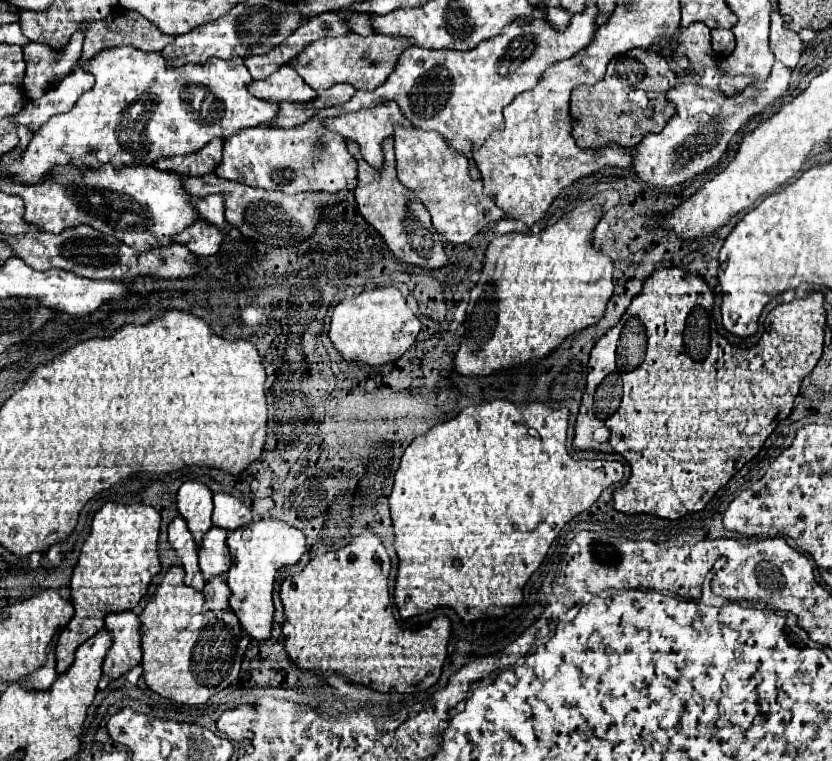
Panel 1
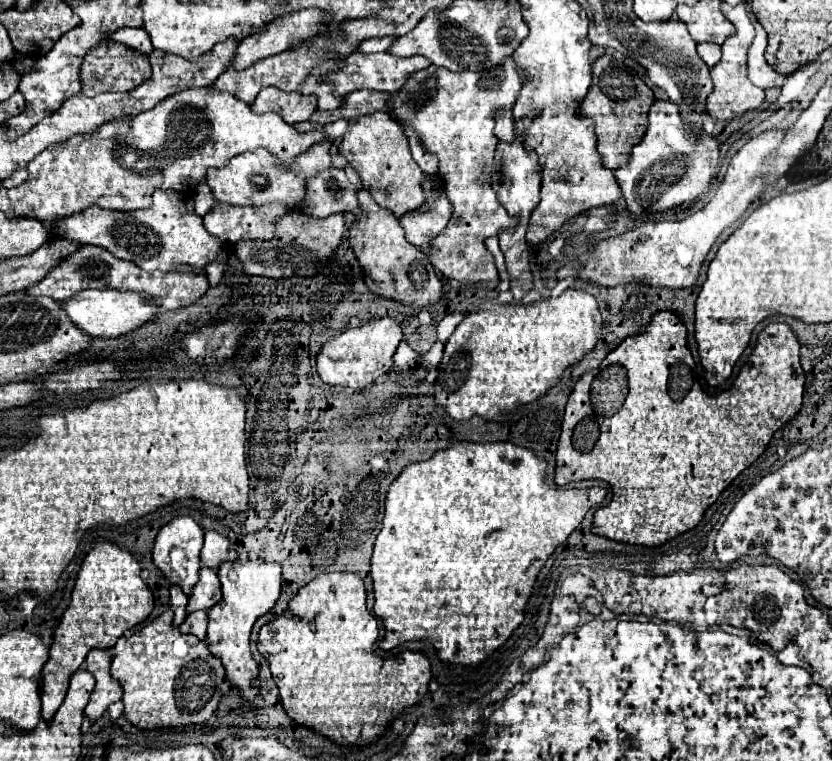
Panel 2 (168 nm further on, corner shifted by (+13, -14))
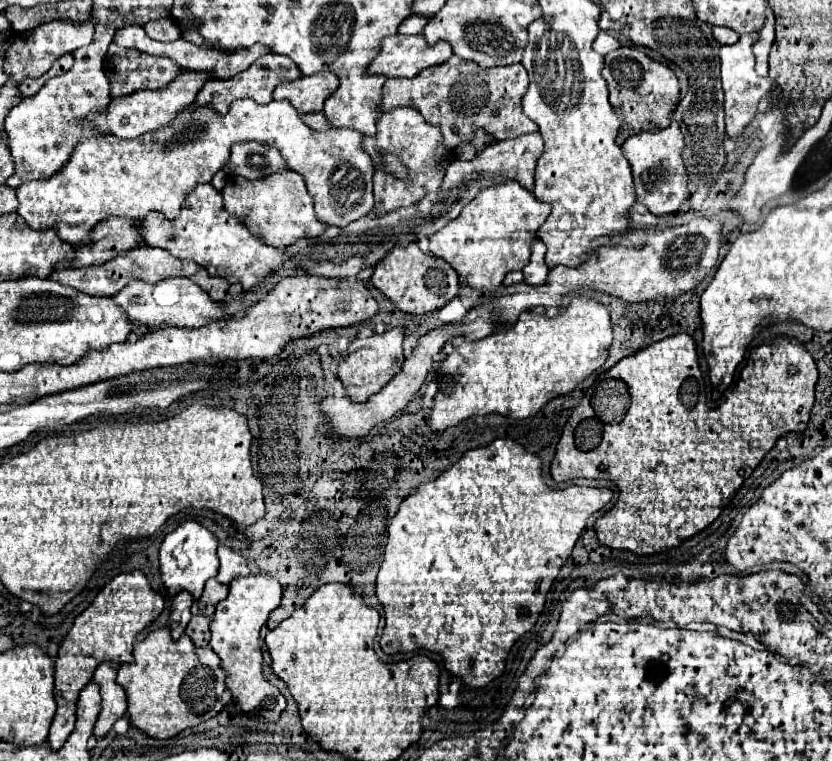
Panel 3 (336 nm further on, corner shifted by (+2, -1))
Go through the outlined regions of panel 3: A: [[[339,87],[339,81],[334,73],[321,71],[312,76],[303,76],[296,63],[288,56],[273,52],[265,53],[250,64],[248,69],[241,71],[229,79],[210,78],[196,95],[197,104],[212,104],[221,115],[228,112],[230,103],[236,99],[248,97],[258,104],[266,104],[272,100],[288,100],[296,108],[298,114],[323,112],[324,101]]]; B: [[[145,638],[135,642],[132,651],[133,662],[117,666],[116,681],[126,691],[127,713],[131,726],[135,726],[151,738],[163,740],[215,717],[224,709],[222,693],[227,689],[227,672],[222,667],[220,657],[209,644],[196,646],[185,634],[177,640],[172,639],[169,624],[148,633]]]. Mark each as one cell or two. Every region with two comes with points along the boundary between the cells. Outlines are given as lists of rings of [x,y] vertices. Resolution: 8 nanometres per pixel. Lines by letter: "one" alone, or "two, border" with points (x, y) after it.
A: two, border (302, 76), (291, 80), (283, 80), (272, 91), (273, 99)
B: one

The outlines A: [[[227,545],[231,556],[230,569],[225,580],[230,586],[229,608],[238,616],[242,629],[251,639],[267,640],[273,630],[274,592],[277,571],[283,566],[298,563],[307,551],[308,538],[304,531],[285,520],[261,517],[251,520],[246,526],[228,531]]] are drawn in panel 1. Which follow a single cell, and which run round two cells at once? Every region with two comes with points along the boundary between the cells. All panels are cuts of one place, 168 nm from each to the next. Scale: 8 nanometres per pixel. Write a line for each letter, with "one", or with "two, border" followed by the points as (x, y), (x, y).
A: one

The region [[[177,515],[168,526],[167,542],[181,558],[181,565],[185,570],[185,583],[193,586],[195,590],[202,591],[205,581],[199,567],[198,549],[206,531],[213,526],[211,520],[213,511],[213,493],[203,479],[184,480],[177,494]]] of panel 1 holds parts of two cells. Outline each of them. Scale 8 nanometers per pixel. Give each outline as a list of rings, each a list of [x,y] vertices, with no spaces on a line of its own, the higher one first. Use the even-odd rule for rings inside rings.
[[[203,479],[184,480],[177,494],[177,513],[182,515],[197,547],[213,526],[213,493]]]
[[[175,515],[168,526],[167,542],[181,558],[181,565],[185,570],[185,583],[195,590],[202,591],[205,581],[199,567],[198,549],[194,537],[188,530],[182,515]]]

